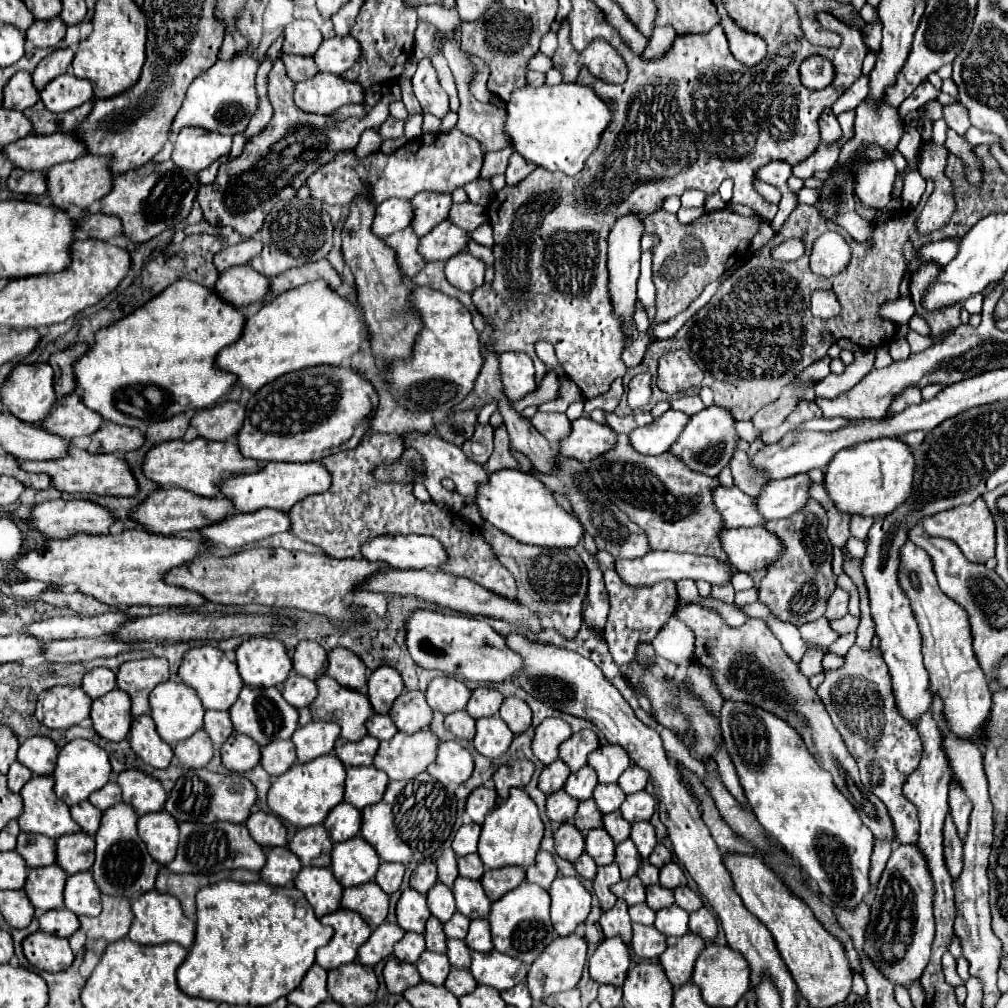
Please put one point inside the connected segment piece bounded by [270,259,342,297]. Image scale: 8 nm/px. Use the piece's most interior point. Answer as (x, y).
(321, 269)

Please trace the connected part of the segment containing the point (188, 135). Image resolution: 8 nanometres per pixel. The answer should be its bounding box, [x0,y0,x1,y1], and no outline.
[172,129,232,171]

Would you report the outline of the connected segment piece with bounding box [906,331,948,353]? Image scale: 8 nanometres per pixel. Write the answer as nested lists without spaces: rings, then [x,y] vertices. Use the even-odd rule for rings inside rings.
[[[910,331],[908,333],[908,343],[910,343],[910,349],[912,349],[912,353],[918,353],[918,351],[924,351],[924,349],[928,349],[928,347],[932,347],[934,343],[940,343],[942,339],[946,339],[948,337],[948,333],[944,333],[944,335],[938,335],[936,339],[932,339],[932,337],[922,337],[922,335],[918,335],[916,331]]]

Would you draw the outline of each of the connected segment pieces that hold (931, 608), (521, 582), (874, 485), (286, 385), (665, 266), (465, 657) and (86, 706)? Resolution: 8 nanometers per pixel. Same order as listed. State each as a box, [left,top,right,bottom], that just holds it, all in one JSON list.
[[898,541,992,743],[478,523,588,639],[824,437,914,517],[236,367,378,463],[646,209,758,323],[406,609,524,683],[36,687,92,729]]

